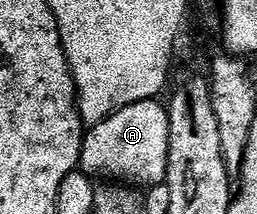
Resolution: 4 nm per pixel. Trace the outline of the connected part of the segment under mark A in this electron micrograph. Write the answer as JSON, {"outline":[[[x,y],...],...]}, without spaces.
{"outline":[[[159,99],[143,100],[118,110],[100,124],[91,125],[80,151],[79,171],[100,182],[139,186],[141,189],[163,185],[168,179],[170,122],[167,107],[160,103]]]}

